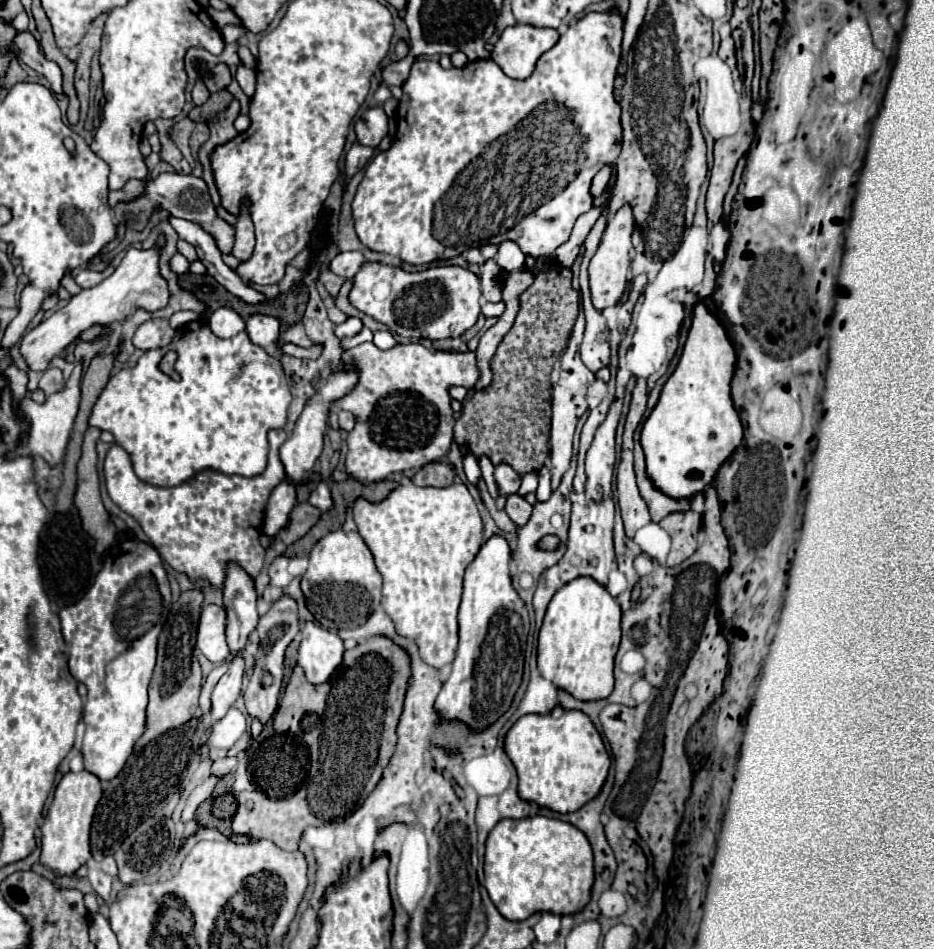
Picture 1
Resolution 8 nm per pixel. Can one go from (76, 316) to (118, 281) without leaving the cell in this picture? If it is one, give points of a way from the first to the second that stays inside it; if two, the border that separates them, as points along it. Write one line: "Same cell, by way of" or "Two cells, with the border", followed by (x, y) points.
Same cell, by way of (97, 303)

